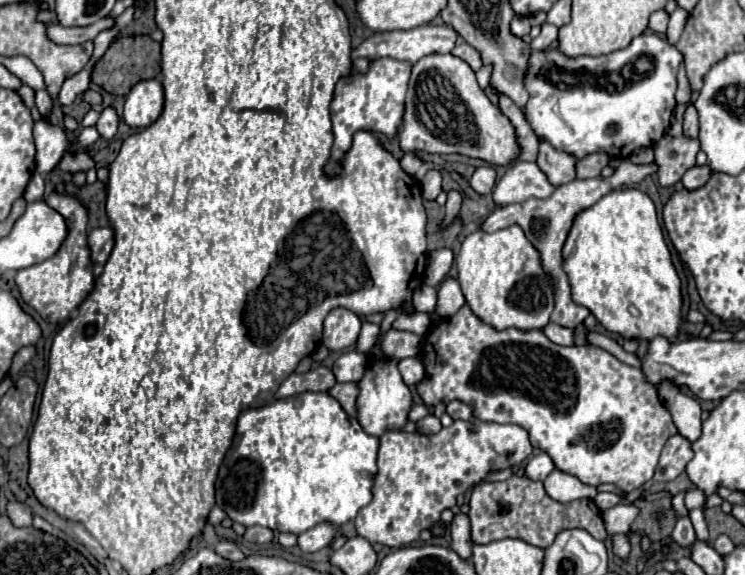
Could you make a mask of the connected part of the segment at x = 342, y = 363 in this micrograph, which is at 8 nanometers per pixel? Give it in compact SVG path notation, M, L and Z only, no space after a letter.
M347 351L335 361L333 373L339 383L361 381L361 373L365 373L365 365L367 365L367 357L363 353Z

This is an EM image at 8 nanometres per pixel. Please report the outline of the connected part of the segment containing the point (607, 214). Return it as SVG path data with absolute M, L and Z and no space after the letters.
M611 191L601 197L593 207L581 211L575 217L563 247L563 269L571 283L573 301L587 307L609 333L619 333L625 339L637 339L647 343L657 335L669 337L669 341L677 341L683 309L681 281L663 239L655 205L643 191Z

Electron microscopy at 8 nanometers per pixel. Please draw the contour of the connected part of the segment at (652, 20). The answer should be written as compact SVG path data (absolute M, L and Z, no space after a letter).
M655 11L651 17L649 17L649 29L659 33L659 35L665 35L667 31L667 21L669 21L669 15L665 11Z

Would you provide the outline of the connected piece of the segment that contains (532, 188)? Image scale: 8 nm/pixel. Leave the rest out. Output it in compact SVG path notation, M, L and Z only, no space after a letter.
M519 161L513 163L501 177L501 181L495 185L493 199L497 205L523 203L529 197L547 199L553 195L553 189L557 187L545 181L545 173L541 173L541 167L537 163Z

